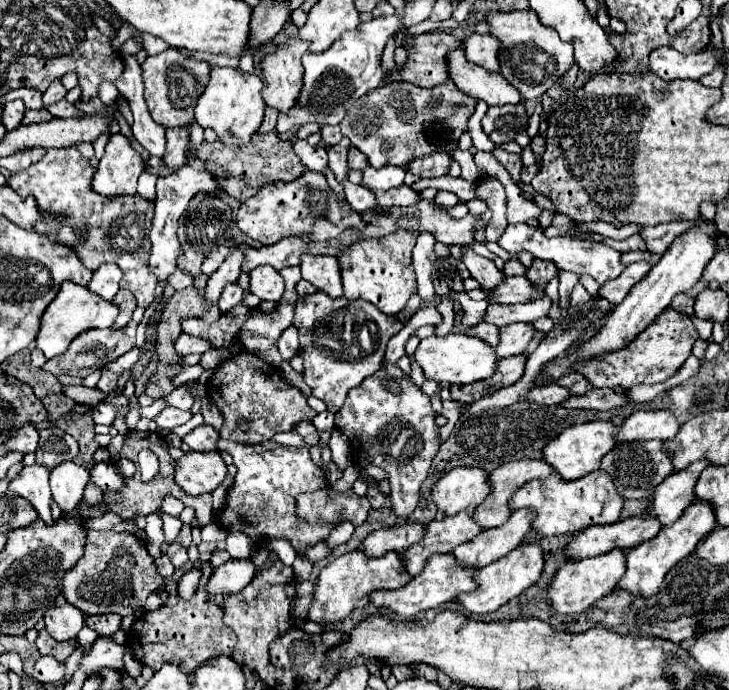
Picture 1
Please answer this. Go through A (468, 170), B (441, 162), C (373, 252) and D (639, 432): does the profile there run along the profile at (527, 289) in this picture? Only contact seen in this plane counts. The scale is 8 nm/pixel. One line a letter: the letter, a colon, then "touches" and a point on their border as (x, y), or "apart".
A: apart
B: apart
C: apart
D: apart

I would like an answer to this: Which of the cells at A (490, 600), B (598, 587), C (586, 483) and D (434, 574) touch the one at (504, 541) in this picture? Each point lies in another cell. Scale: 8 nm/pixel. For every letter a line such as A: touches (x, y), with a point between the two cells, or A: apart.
A: touches (500, 557)
B: apart
C: touches (532, 510)
D: touches (462, 564)

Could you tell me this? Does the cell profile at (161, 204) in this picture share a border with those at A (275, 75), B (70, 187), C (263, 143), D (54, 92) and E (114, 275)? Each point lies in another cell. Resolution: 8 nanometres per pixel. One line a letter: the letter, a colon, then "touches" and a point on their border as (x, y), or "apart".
A: apart
B: touches (151, 244)
C: touches (213, 178)
D: apart
E: apart

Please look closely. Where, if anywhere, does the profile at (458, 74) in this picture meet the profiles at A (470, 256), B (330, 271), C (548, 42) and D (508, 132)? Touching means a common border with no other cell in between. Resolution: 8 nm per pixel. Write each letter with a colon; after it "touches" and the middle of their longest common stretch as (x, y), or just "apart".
A: apart
B: apart
C: touches (511, 84)
D: touches (506, 104)

